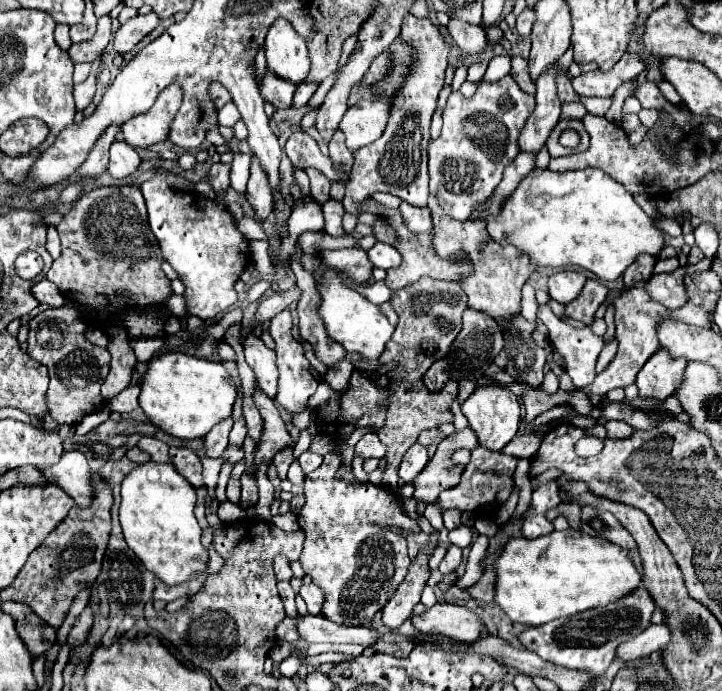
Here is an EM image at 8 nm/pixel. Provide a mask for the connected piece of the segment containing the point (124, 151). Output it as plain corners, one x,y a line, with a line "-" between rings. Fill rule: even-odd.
121,141
111,145
111,163
109,163
111,177
129,179
139,169
139,163
141,163
141,157
127,143

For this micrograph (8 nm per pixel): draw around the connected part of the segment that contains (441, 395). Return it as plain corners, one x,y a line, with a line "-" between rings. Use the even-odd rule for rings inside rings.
421,277
419,281
395,291
391,297
391,305
399,315
399,325
395,329
393,339
387,343
383,355
379,357
379,363
395,363
389,371
389,385
391,389
395,389
395,397
391,397
387,421
377,433
381,443
387,445
387,465
383,471
385,487
399,485
399,463
423,429
435,429
441,423
453,421
451,403
458,395
458,384
446,384
441,391
431,393
423,385
423,375
437,359
447,357
451,353
451,343
455,341
463,325
461,315
467,309
467,295
457,283

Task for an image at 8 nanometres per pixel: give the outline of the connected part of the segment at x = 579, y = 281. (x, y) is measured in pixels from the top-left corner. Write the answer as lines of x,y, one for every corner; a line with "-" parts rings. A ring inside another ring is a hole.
559,271
559,273
553,273
549,277
549,295
555,301
567,305
581,293
585,281
587,281
587,277
583,273
579,273
579,271

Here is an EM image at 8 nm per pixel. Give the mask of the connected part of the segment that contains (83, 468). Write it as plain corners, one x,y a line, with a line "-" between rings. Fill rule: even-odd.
71,449
65,451
57,465
45,471
45,477
49,483
59,485
65,493
69,493
79,507
91,505
91,469
87,465
87,459
81,451

